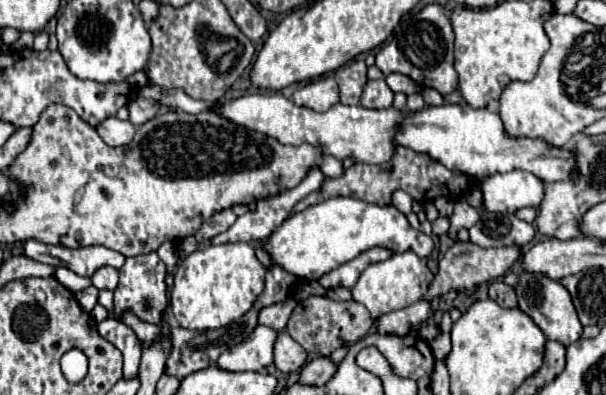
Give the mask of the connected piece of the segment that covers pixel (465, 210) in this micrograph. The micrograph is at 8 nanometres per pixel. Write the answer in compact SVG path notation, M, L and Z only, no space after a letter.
M464 197L458 199L458 201L454 203L454 213L450 215L448 237L450 237L452 241L456 241L456 233L458 233L460 229L464 229L464 227L470 229L478 219L480 219L480 213L478 213L474 207L470 207Z

